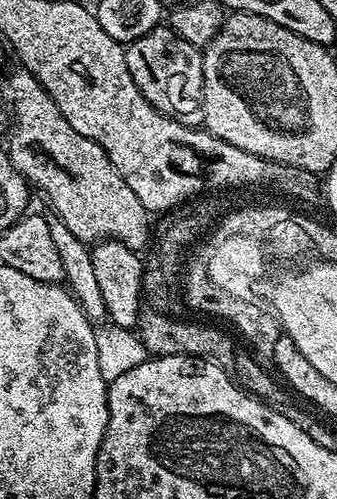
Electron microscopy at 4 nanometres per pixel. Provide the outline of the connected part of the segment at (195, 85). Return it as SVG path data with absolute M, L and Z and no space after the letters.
M161 23L149 31L149 35L141 35L141 39L126 46L125 52L129 75L153 108L182 125L203 125L203 55L200 46L181 39L181 35Z

